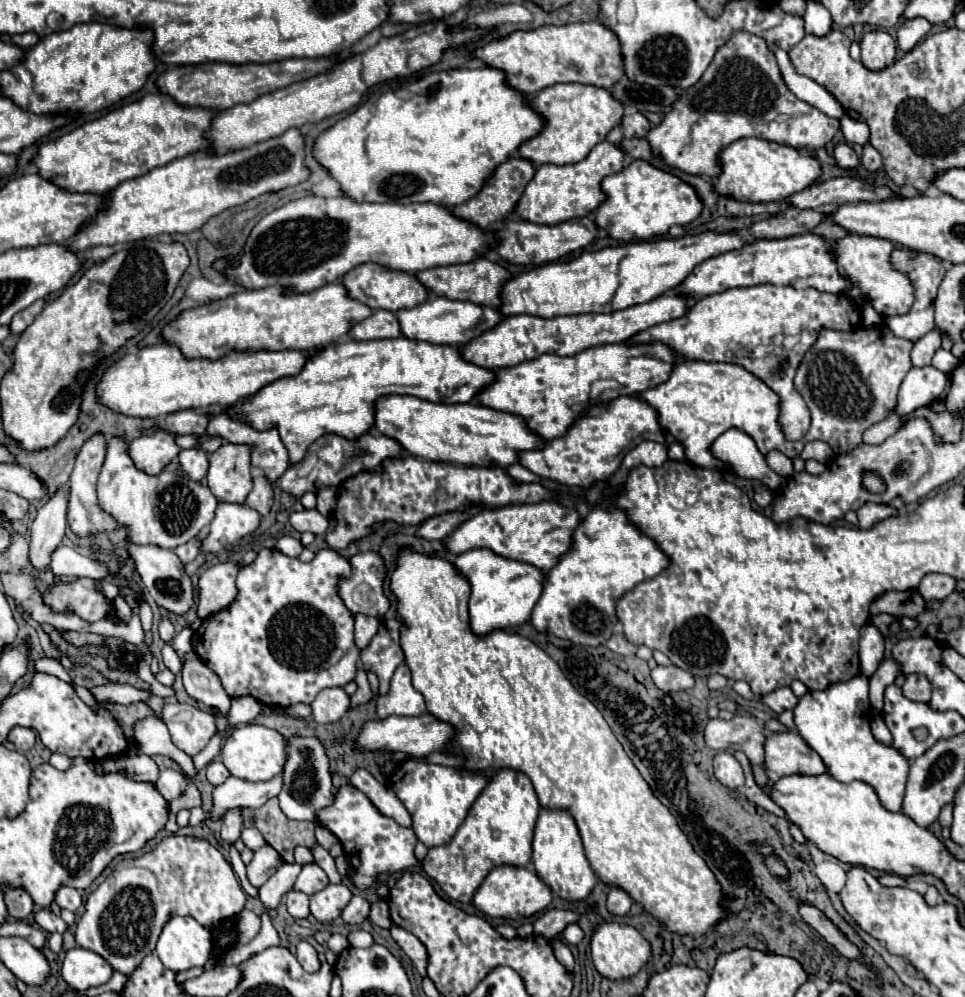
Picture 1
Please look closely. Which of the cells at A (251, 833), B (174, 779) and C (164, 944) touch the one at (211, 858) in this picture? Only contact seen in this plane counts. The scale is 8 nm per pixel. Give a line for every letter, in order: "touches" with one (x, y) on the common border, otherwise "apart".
A: apart
B: apart
C: touches (180, 915)

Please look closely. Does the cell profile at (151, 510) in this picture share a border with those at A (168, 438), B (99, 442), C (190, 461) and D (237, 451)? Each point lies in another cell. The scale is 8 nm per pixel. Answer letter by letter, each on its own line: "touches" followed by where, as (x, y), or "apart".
A: touches (142, 468)
B: touches (97, 484)
C: touches (186, 472)
D: touches (212, 491)

